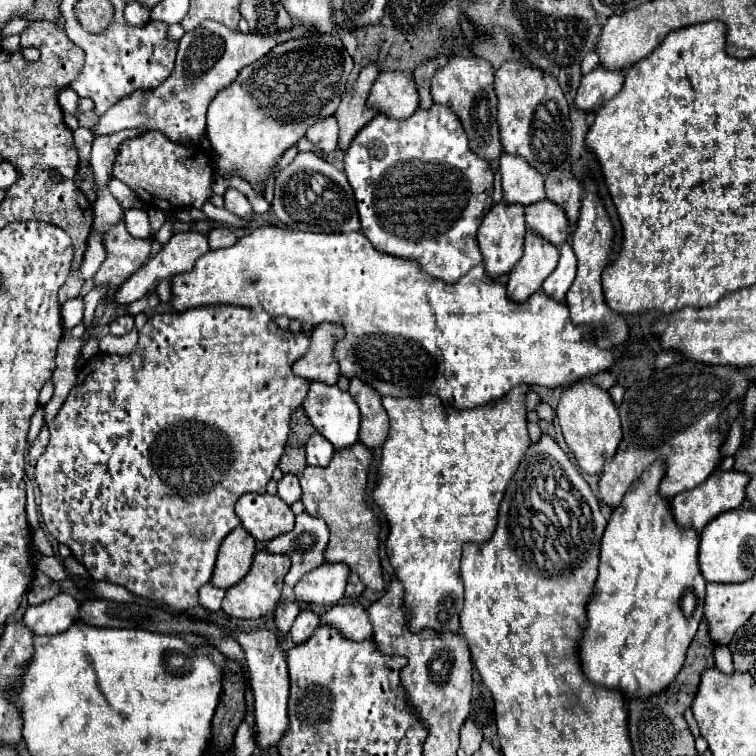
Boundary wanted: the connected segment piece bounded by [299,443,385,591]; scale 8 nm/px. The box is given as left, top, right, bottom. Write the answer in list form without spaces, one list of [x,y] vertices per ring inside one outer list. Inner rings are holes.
[[[361,443],[353,447],[335,451],[331,465],[327,469],[321,467],[307,467],[301,475],[303,495],[301,501],[305,511],[325,519],[331,539],[325,551],[325,559],[329,563],[345,563],[351,567],[353,573],[361,577],[365,587],[373,591],[383,589],[383,571],[379,561],[379,521],[375,513],[365,503],[365,489],[367,489],[367,475],[373,461],[373,451]]]

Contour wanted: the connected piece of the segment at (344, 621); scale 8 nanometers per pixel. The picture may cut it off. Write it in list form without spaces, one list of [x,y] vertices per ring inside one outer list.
[[[361,603],[333,605],[331,611],[321,617],[321,623],[335,625],[351,641],[365,641],[373,637],[373,625],[369,621],[367,609]]]

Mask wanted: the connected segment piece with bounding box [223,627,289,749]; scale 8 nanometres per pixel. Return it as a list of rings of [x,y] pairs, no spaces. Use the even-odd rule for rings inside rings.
[[[223,627],[227,629],[227,633],[231,633],[231,637],[241,645],[241,649],[245,651],[245,659],[247,659],[247,669],[249,669],[249,685],[253,689],[253,695],[255,695],[255,729],[257,729],[257,743],[261,749],[269,749],[269,747],[277,747],[279,739],[283,737],[287,725],[289,725],[289,719],[287,719],[287,701],[289,701],[289,673],[287,673],[287,653],[283,651],[281,647],[281,641],[279,637],[273,633],[273,631],[267,631],[267,629],[259,629],[259,631],[251,631],[251,633],[245,633],[245,631],[237,631],[237,629],[229,629],[229,627]]]

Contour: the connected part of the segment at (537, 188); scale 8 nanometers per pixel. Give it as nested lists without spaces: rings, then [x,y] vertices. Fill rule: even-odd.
[[[501,155],[501,177],[503,177],[503,199],[509,203],[531,205],[545,199],[543,175],[537,169],[531,169],[523,157]]]

